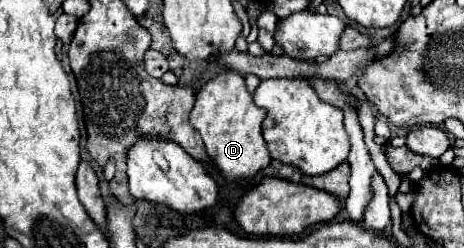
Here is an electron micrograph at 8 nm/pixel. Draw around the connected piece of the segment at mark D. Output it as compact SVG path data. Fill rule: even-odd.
M230 71L208 81L198 91L196 105L190 113L190 123L200 133L208 157L228 183L236 179L250 181L258 171L270 165L272 159L262 137L262 121L264 113L254 105L252 95L246 91L244 77Z

